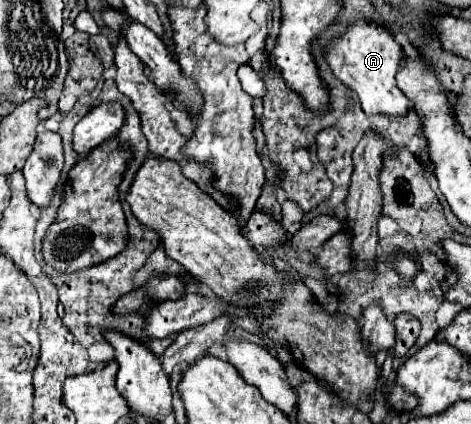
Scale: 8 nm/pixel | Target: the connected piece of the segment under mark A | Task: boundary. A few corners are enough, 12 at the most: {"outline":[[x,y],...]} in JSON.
{"outline":[[357,19],[325,57],[367,117],[405,117],[395,83],[407,57],[387,29]]}

